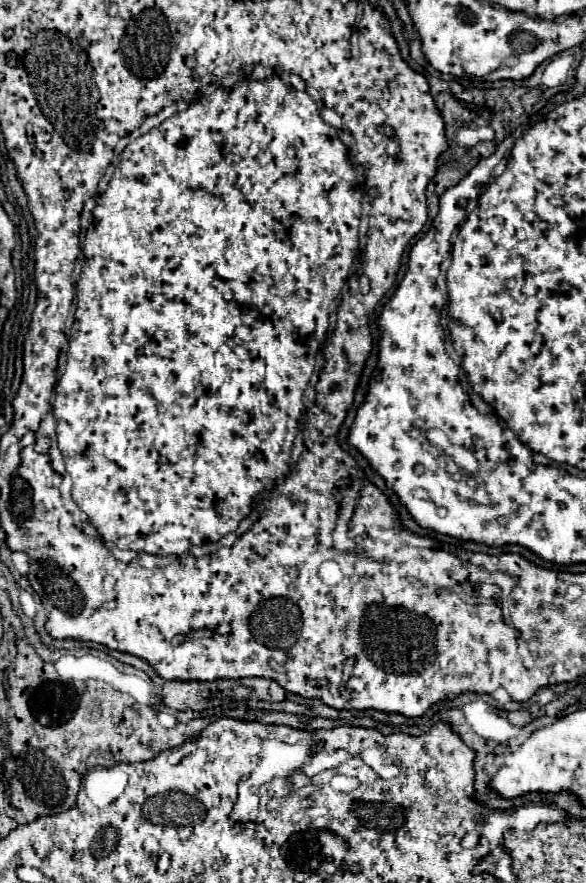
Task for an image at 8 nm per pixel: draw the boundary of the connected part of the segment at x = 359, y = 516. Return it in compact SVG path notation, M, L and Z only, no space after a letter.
M368 481L362 485L360 499L356 503L354 515L350 517L349 536L352 538L352 533L362 535L364 527L398 527L390 501Z

